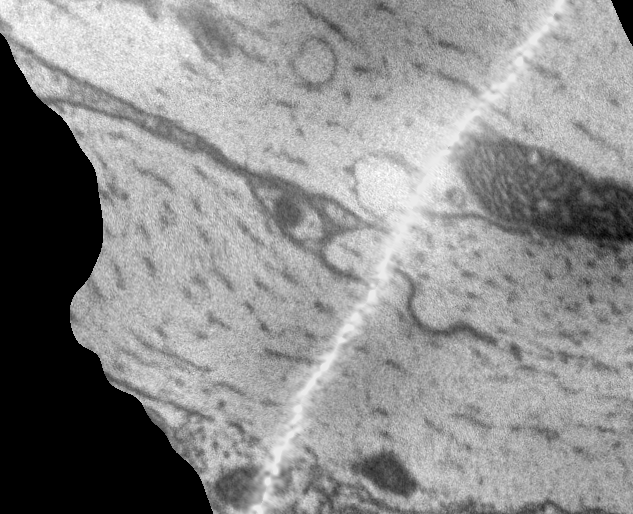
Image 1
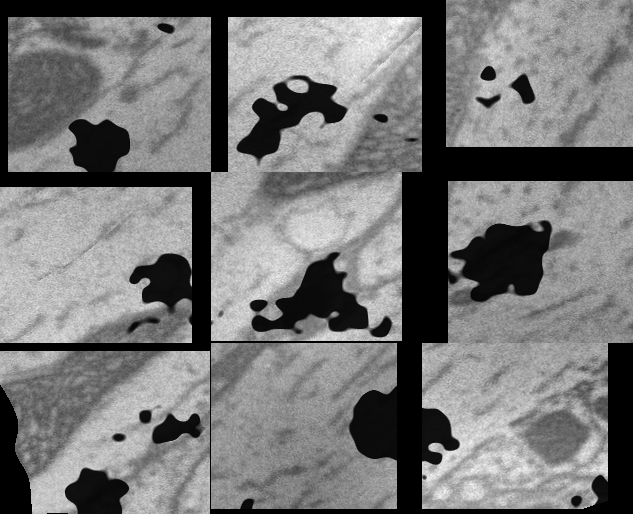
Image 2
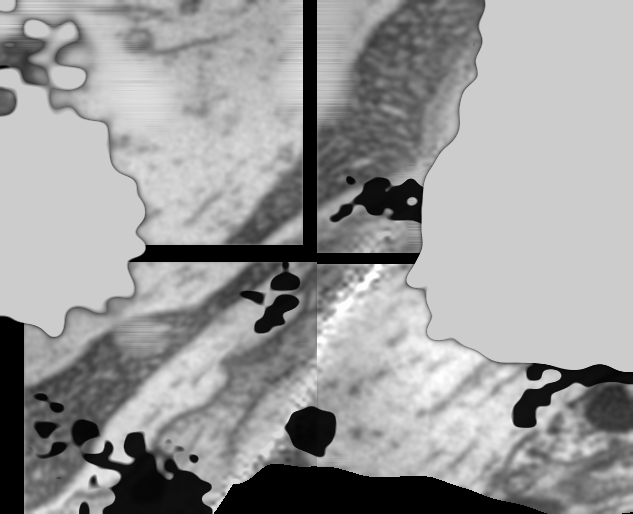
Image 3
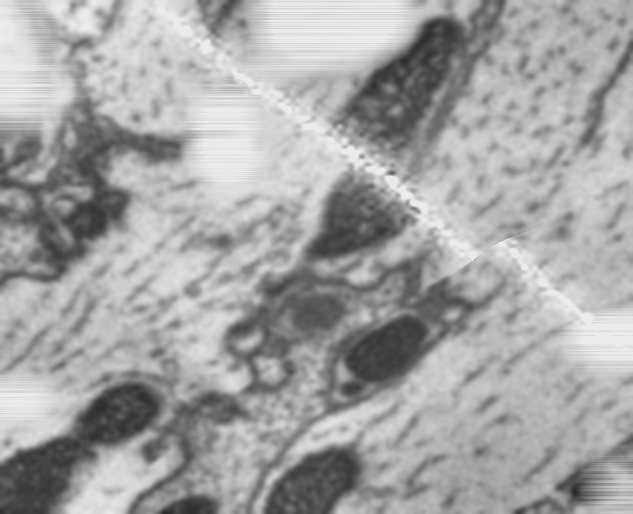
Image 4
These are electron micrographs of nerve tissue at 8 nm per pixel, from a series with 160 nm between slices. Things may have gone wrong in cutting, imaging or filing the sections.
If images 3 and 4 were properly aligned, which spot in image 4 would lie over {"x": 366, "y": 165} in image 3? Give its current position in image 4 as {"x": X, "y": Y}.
{"x": 359, "y": 227}

